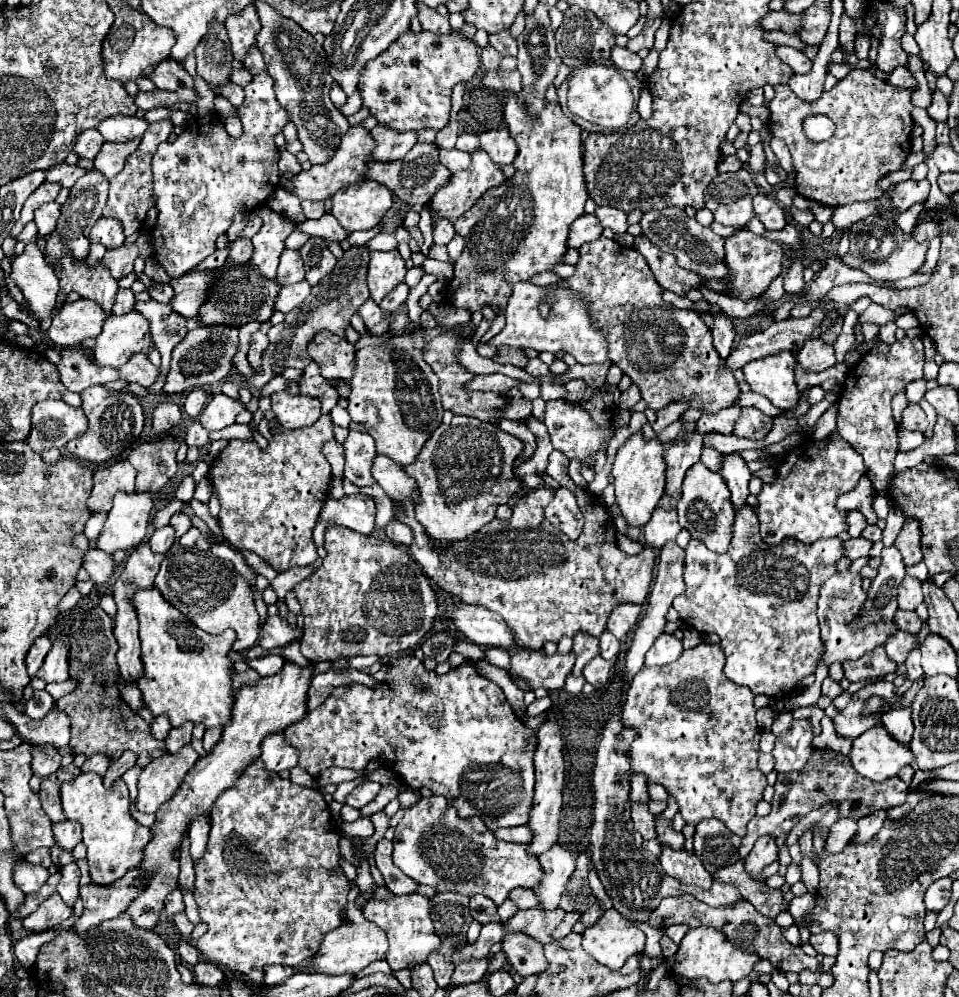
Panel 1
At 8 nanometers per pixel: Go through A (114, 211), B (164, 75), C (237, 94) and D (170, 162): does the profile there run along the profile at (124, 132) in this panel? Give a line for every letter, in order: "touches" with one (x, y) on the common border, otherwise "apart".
A: touches (145, 131)
B: apart
C: apart
D: apart

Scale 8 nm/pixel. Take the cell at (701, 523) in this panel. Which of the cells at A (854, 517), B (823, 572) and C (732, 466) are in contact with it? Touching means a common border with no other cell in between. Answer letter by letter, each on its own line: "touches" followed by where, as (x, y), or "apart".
A: apart
B: touches (729, 543)
C: touches (727, 488)

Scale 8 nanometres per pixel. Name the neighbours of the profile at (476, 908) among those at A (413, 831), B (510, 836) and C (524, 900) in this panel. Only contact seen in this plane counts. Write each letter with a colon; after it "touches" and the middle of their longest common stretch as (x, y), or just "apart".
A: touches (485, 896)
B: apart
C: apart

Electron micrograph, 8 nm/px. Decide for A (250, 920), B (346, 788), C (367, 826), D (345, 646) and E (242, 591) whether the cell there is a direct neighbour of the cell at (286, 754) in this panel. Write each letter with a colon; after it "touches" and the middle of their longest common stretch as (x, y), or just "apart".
A: touches (266, 768)
B: apart
C: apart
D: apart
E: apart

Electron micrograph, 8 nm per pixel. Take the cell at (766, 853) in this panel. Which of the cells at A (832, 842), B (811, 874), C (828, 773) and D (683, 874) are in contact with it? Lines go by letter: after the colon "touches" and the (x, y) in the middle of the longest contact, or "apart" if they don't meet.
A: apart
B: apart
C: touches (756, 842)
D: apart

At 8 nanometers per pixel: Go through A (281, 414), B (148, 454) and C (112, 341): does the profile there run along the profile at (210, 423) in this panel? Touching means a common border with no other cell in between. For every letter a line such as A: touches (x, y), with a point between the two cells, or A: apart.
A: apart
B: apart
C: apart

